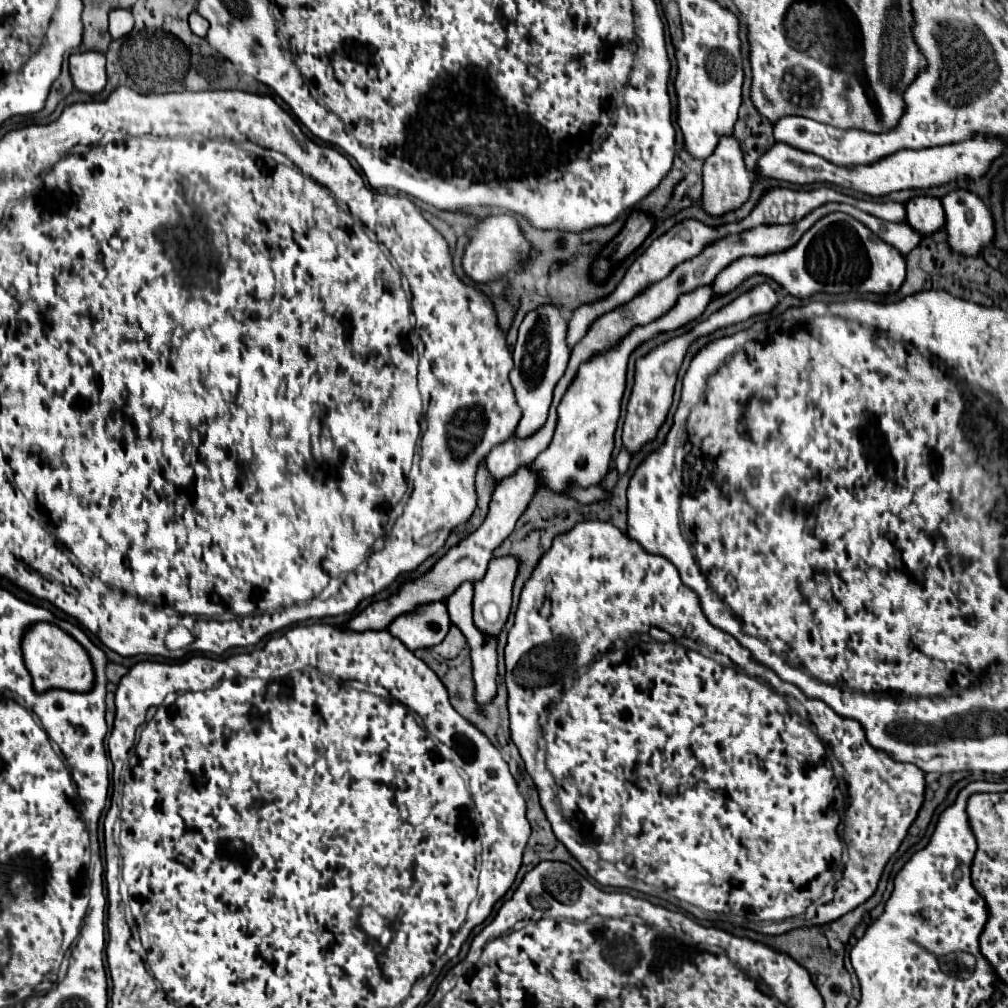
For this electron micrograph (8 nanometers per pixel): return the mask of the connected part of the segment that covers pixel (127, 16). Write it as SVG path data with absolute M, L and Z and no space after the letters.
M115 9L109 15L109 33L113 39L123 37L133 29L133 17L129 9Z

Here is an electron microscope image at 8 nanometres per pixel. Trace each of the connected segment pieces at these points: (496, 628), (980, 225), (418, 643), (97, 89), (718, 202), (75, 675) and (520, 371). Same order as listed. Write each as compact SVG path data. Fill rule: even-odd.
M497 557L497 559L491 559L485 577L475 583L473 619L481 631L485 631L489 635L499 635L501 627L507 621L509 609L511 609L511 589L513 589L513 581L515 581L517 573L519 573L517 559ZM487 603L495 603L499 607L499 619L495 623L489 623L483 619L481 609Z
M967 189L949 191L943 199L949 245L961 255L977 255L993 239L993 217L983 199Z
M443 601L423 603L409 613L399 615L391 621L387 631L397 637L409 651L427 649L439 645L449 627L447 627L447 607Z
M95 51L71 55L69 57L69 73L71 73L75 89L89 93L89 95L101 93L107 83L105 55L95 53Z
M725 135L719 147L715 147L713 155L709 155L709 159L703 163L703 207L711 215L723 215L727 211L741 207L747 201L749 191L751 191L751 173L745 167L741 143L739 139L735 139L735 135Z
M51 623L31 625L23 635L21 651L25 667L31 673L37 691L47 691L47 689L67 689L75 693L89 691L89 681L93 681L95 677L89 653L69 633L63 633L61 627Z
M545 303L545 305L539 305L533 313L525 315L519 327L519 339L513 351L515 367L511 371L511 383L517 395L517 403L523 411L523 417L515 431L517 437L527 437L535 433L547 419L547 409L551 405L553 387L561 379L563 371L567 369L567 359L571 353L567 345L567 323L569 321L561 315L559 305Z

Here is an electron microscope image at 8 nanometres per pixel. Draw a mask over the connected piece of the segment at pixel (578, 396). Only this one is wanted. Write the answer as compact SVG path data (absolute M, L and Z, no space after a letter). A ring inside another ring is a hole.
M713 285L707 287L697 287L695 291L687 293L687 295L679 295L679 303L675 303L675 307L671 307L671 311L667 311L667 315L661 315L659 319L647 323L647 325L639 325L635 329L631 329L619 343L611 345L607 351L603 353L595 353L593 359L589 359L587 363L583 363L577 371L577 377L573 379L571 387L567 389L567 395L563 395L557 413L557 429L555 435L549 443L549 447L531 463L531 467L535 471L539 471L541 477L541 485L547 485L549 489L553 489L555 493L563 493L563 483L567 481L575 481L581 487L591 487L601 483L601 479L605 477L607 469L609 469L609 461L611 461L611 451L613 451L613 433L617 429L617 421L619 421L619 411L621 411L621 397L625 391L625 373L627 373L627 359L631 355L631 351L655 337L661 331L673 331L677 327L687 325L691 319L699 317L705 307L709 305L713 297Z

